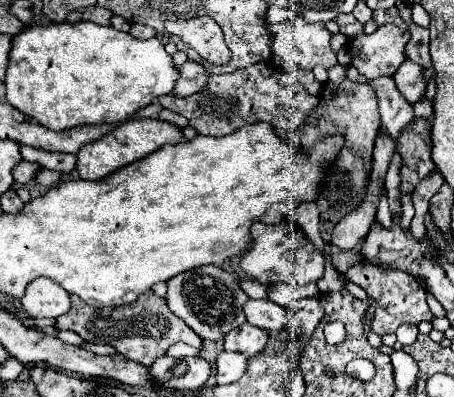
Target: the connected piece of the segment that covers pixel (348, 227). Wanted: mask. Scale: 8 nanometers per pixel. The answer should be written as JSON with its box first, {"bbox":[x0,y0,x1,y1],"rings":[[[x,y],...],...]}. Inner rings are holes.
{"bbox":[331,176,385,250],"rings":[[[371,176],[371,182],[367,186],[367,198],[363,204],[359,204],[353,212],[349,212],[341,222],[335,224],[331,232],[331,242],[341,250],[351,250],[363,240],[365,232],[371,228],[375,214],[377,214],[377,202],[383,192],[385,182],[377,176]]]}

